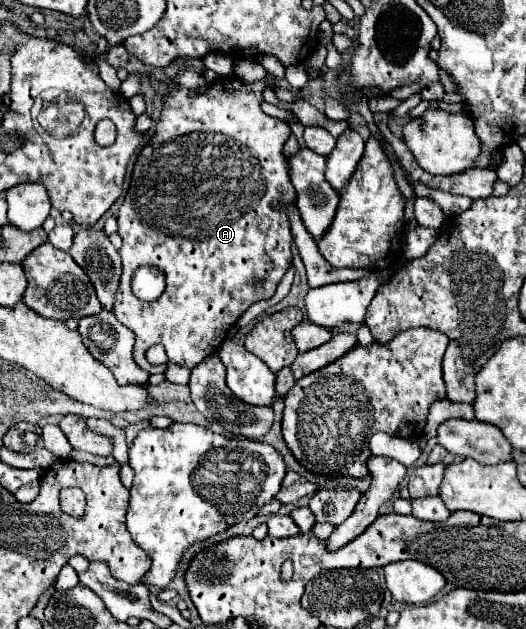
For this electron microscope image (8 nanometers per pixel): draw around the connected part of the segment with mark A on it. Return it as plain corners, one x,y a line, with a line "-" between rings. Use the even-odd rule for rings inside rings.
180,70
178,78
176,78
176,88
168,88
170,94
164,102
164,110
162,110
162,116
156,124
156,132
154,132
154,138
142,148
140,156
138,156
138,162
134,166
134,174
132,174
132,184
126,192
126,198
116,214
116,220
118,220
118,234
122,236
122,248
120,248
120,256
122,256
122,278
120,278
120,288
118,288
118,294
116,294
116,302
114,302
114,314
116,318
126,326
130,328
134,334
136,334
136,346
134,346
134,360
136,364
146,370
148,374
156,374
156,372
164,372
168,366
152,366
148,360
146,360
146,350
154,344
162,344
166,348
166,354
168,354
168,360
178,364
178,366
186,366
186,368
194,368
198,366
204,358
212,356
218,352
218,346
222,346
222,342
226,340
226,334
228,334
228,328
232,328
236,324
236,320
258,300
270,300
282,280
282,276
286,274
286,270
292,266
292,244
294,244
294,238
292,238
292,230
290,230
290,220
288,220
288,206
294,202
296,198
296,192
294,192
294,186
290,182
290,168
288,168
288,162
282,154
282,146
286,142
286,138
290,136
290,126
278,118
272,118
268,114
264,114
260,110
260,100
262,100
262,90
264,86
272,86
272,80
266,78
266,80
260,80
260,82
244,82
240,78
218,78
216,84
212,88
208,88
208,92
198,92
198,88
202,88
206,82
200,74
196,74
194,70
-
144,188
162,188
162,194
156,196
156,202
154,202
154,194
152,194
152,202
140,202
140,190
-
140,266
156,266
160,268
164,274
166,274
166,290
164,294
154,300
154,302
144,302
140,298
136,298
132,294
132,274
140,268
-
254,274
272,274
272,278
254,278

